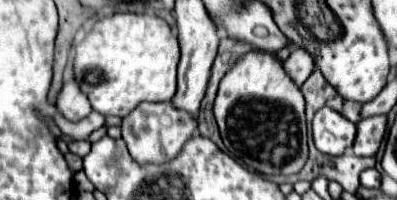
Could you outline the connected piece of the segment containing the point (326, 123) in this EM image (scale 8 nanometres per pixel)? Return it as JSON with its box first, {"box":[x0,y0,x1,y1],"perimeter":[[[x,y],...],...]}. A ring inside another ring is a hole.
{"box":[313,107,355,155],"perimeter":[[[323,107],[313,117],[313,143],[325,155],[343,155],[355,141],[355,125],[337,111]]]}

